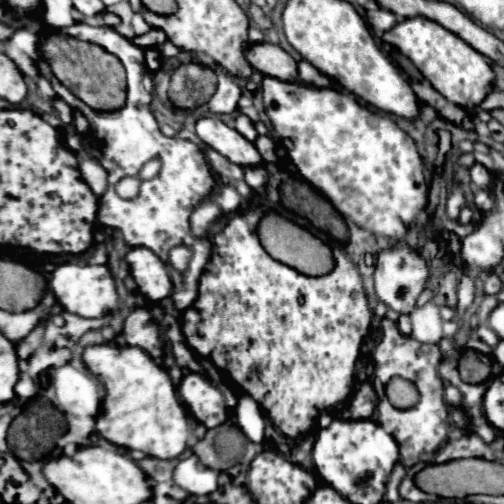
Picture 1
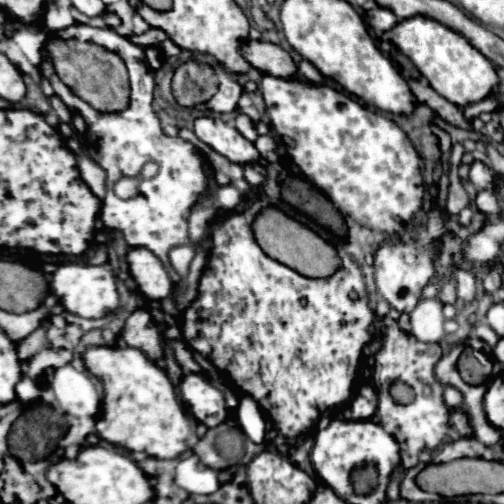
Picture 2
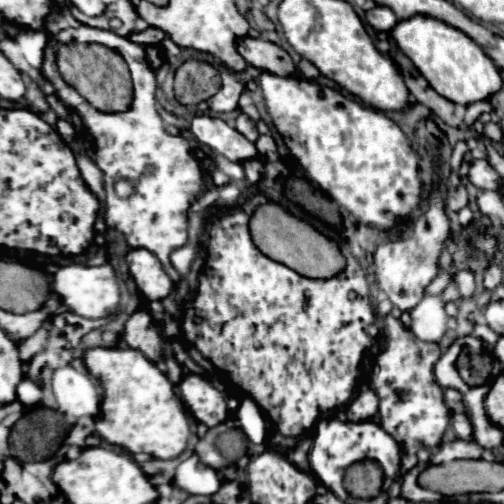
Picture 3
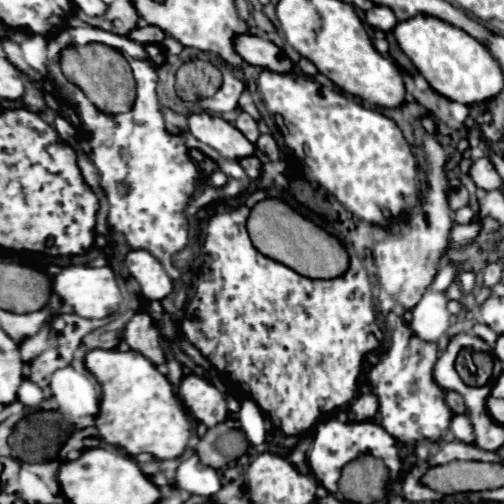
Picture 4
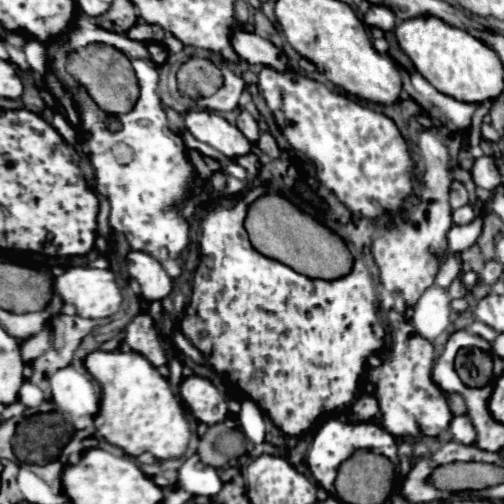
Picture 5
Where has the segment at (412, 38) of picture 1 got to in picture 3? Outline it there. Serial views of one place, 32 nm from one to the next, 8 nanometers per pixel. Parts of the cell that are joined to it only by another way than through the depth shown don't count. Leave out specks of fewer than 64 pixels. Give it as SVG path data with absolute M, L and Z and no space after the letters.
M414 16L408 20L402 20L396 24L396 28L392 28L392 38L396 40L396 44L400 46L400 50L414 62L414 66L420 70L420 74L428 80L428 84L444 98L448 98L450 102L456 104L472 104L472 102L480 102L480 100L488 100L490 96L494 96L500 88L502 88L502 74L500 68L496 68L496 64L492 64L492 60L488 60L488 56L484 56L484 50L470 38L464 36L464 32L460 32L458 28L452 28L436 18L430 16Z

